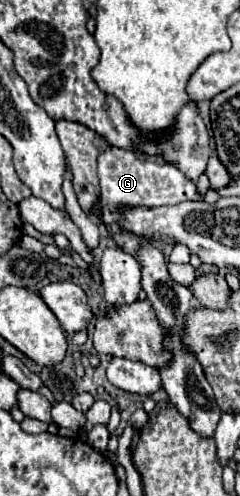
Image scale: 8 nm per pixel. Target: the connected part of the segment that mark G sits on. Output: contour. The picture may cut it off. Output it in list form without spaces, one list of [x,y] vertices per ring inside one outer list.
[[[108,145],[104,153],[98,155],[98,177],[102,189],[102,221],[108,227],[108,233],[120,233],[120,213],[118,209],[126,209],[128,205],[178,205],[182,201],[200,201],[202,195],[196,189],[196,183],[188,179],[174,165],[158,165],[152,161],[140,161],[132,151]]]

